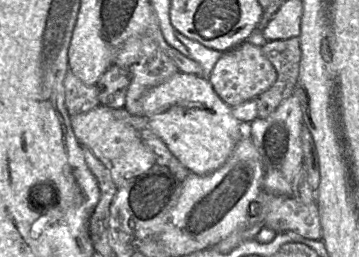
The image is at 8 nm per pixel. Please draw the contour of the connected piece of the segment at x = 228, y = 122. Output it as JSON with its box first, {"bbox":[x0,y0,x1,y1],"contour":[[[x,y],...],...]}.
{"bbox":[143,71,243,175],"contour":[[[181,71],[146,93],[143,116],[180,163],[197,175],[219,169],[243,135],[243,124],[219,98],[208,78]]]}

